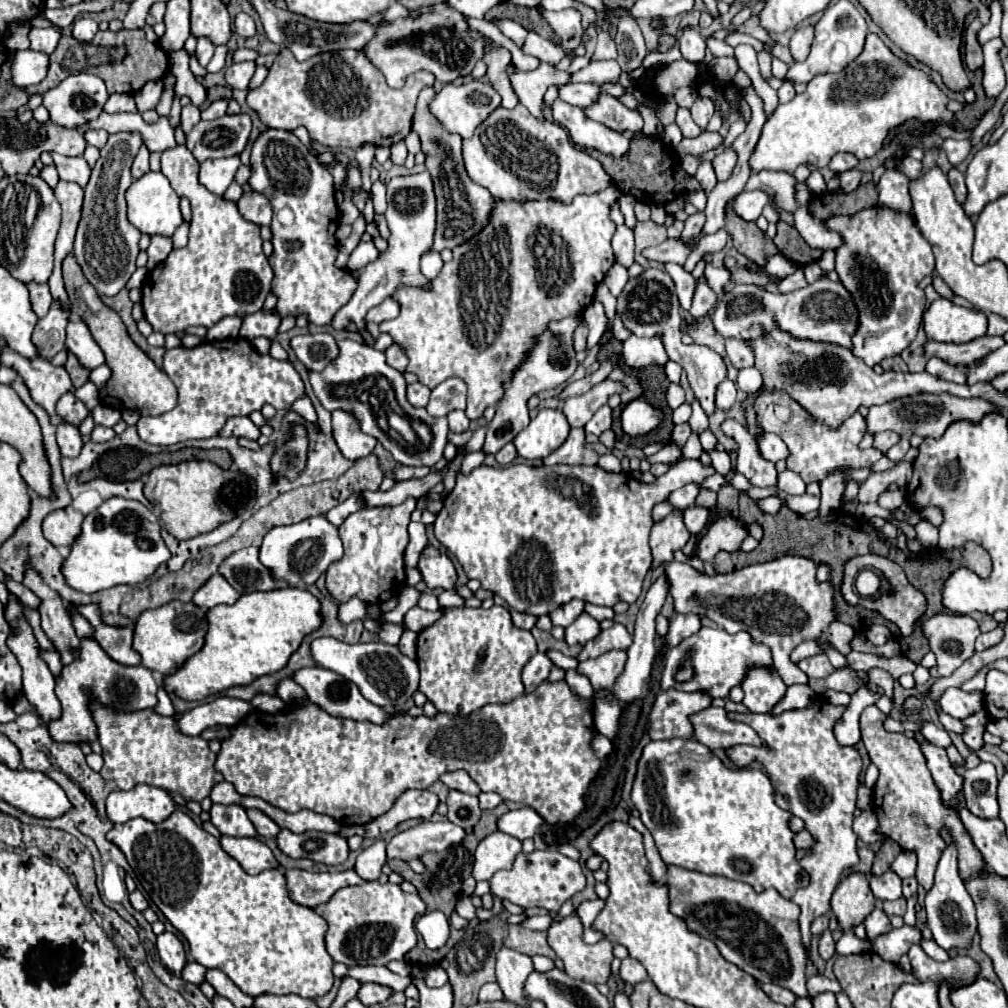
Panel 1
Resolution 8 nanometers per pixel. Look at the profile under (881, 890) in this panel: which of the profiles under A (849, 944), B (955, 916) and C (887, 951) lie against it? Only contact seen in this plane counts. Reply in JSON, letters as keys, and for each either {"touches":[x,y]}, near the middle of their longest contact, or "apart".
{"A":"apart","B":"apart","C":"apart"}

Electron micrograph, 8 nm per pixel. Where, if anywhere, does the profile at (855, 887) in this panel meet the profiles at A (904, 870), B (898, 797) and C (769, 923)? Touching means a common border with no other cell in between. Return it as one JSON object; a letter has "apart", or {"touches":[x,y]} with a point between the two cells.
{"A":"apart","B":"apart","C":"apart"}

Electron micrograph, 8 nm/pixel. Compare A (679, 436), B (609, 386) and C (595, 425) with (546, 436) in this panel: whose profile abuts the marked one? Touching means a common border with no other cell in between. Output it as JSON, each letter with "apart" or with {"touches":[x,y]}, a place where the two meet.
{"A":"apart","B":{"touches":[565,416]},"C":"apart"}

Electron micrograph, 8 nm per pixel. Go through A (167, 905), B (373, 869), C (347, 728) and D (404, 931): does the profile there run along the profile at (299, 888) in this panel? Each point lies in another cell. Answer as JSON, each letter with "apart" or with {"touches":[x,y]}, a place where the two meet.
{"A":{"touches":[290,897]},"B":{"touches":[358,874]},"C":"apart","D":{"touches":[336,891]}}

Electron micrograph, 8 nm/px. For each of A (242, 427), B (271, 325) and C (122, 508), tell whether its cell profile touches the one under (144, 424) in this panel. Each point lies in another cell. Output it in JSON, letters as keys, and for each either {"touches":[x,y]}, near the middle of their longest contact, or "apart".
{"A":{"touches":[229,418]},"B":{"touches":[245,338]},"C":"apart"}

